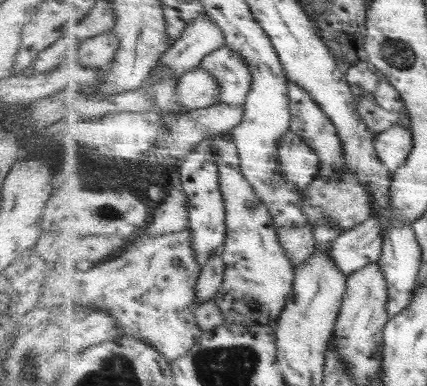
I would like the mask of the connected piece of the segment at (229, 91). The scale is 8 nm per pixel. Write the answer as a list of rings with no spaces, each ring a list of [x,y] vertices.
[[[225,45],[223,48],[216,50],[205,58],[201,65],[203,68],[210,70],[212,75],[216,76],[220,82],[220,90],[222,90],[222,93],[218,100],[219,105],[246,106],[248,94],[252,91],[253,73],[248,67],[247,61],[236,50]]]

